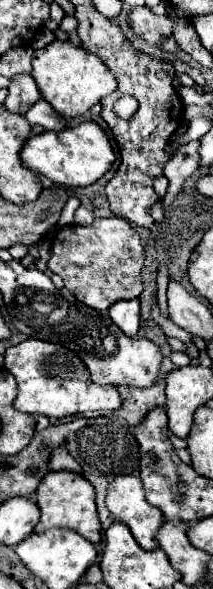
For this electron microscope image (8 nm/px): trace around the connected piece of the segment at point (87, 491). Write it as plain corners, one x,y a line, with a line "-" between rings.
48,472
44,476
40,488
36,490
36,502
42,512
40,522
36,524
34,532
46,532
50,528
68,528
90,540
92,544
98,544
102,540
100,534
100,522
98,522
98,512
96,512
96,502
94,502
94,486
82,478
76,472

